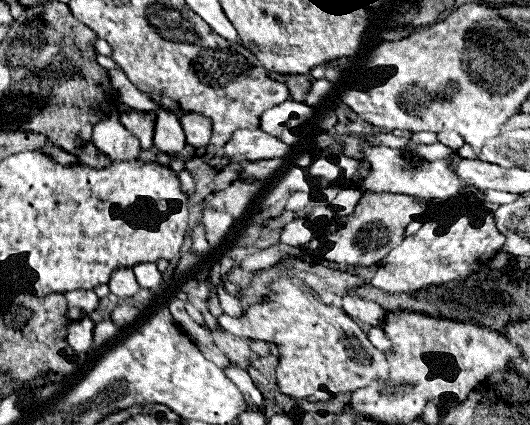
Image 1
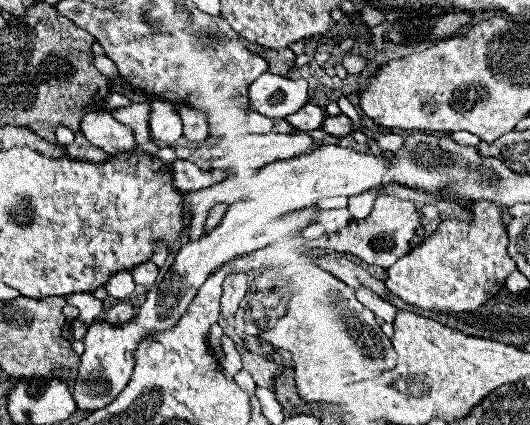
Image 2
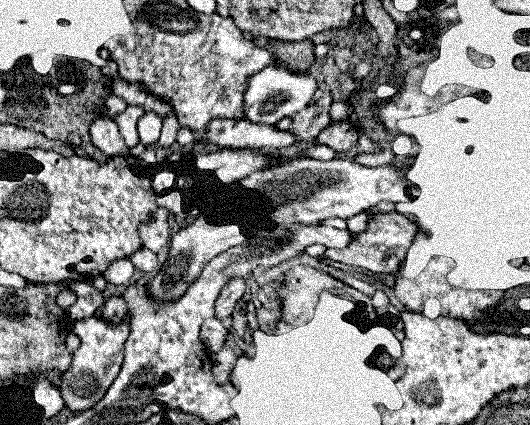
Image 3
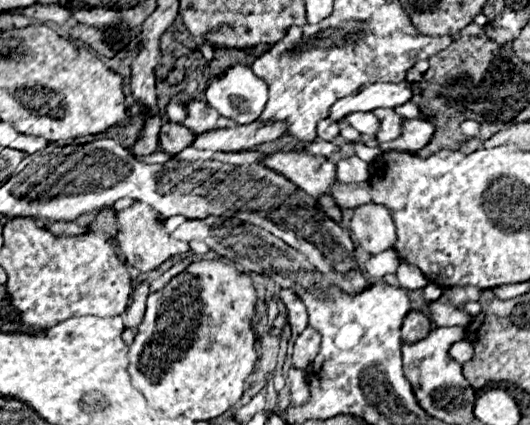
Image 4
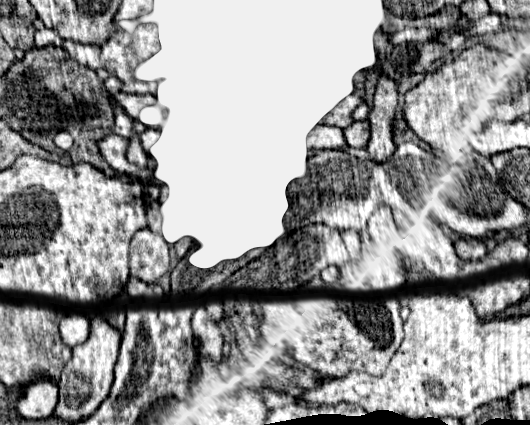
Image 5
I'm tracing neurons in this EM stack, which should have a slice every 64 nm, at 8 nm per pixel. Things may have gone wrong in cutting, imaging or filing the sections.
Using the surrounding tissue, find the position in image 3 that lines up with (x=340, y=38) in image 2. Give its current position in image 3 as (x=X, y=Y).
(x=358, y=29)

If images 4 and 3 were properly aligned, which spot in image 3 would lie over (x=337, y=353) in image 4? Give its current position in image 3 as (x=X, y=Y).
(x=181, y=346)

